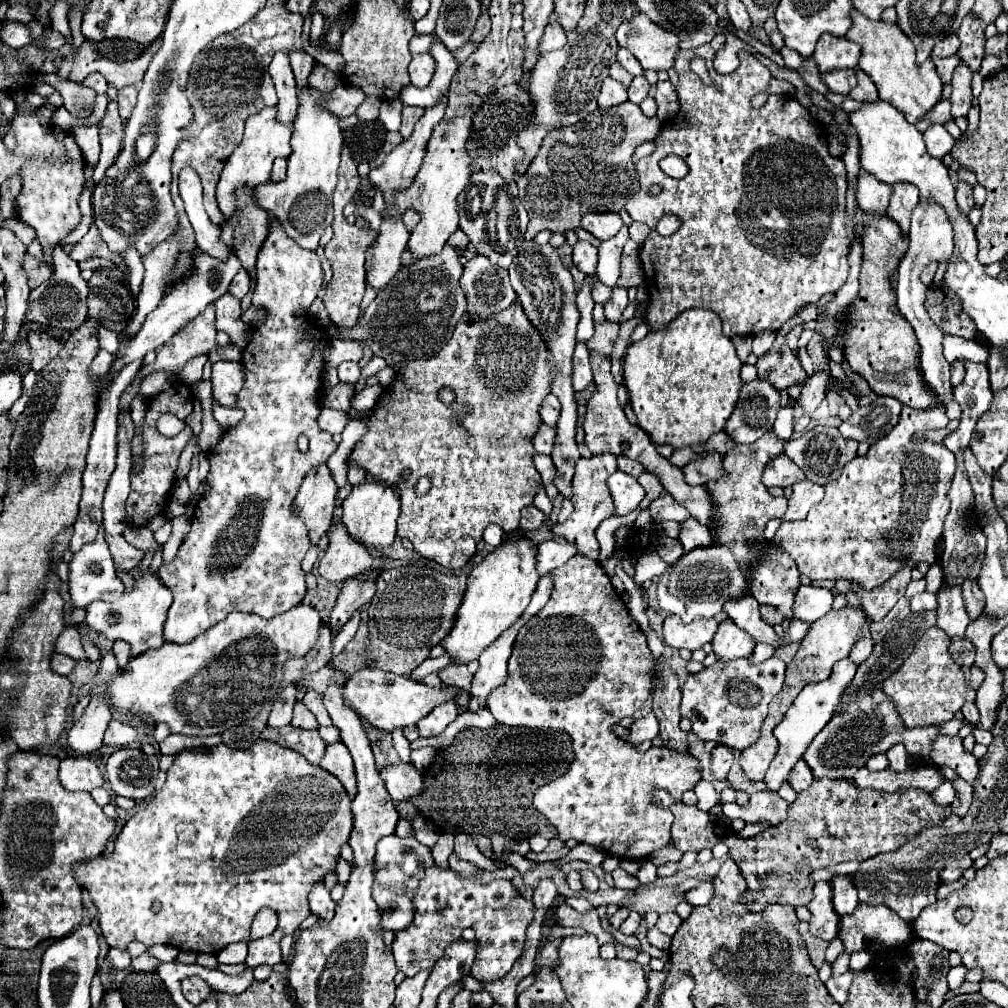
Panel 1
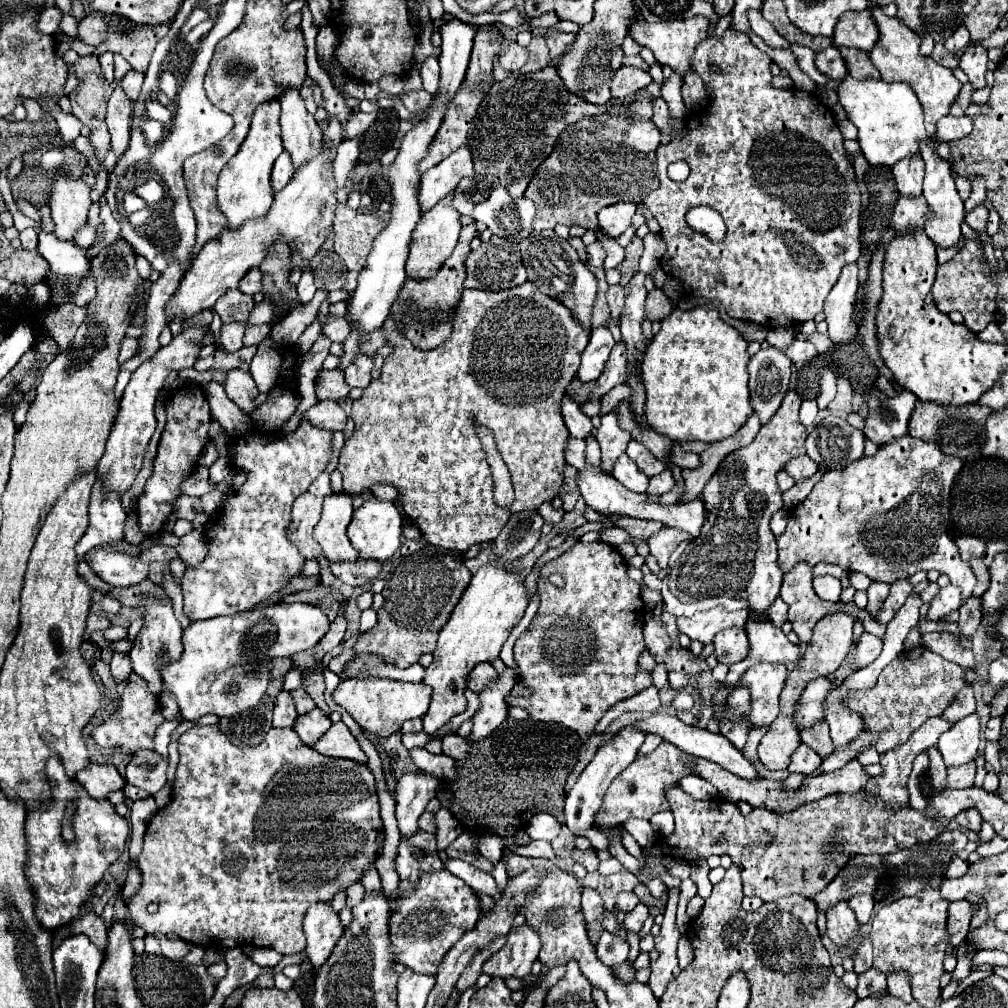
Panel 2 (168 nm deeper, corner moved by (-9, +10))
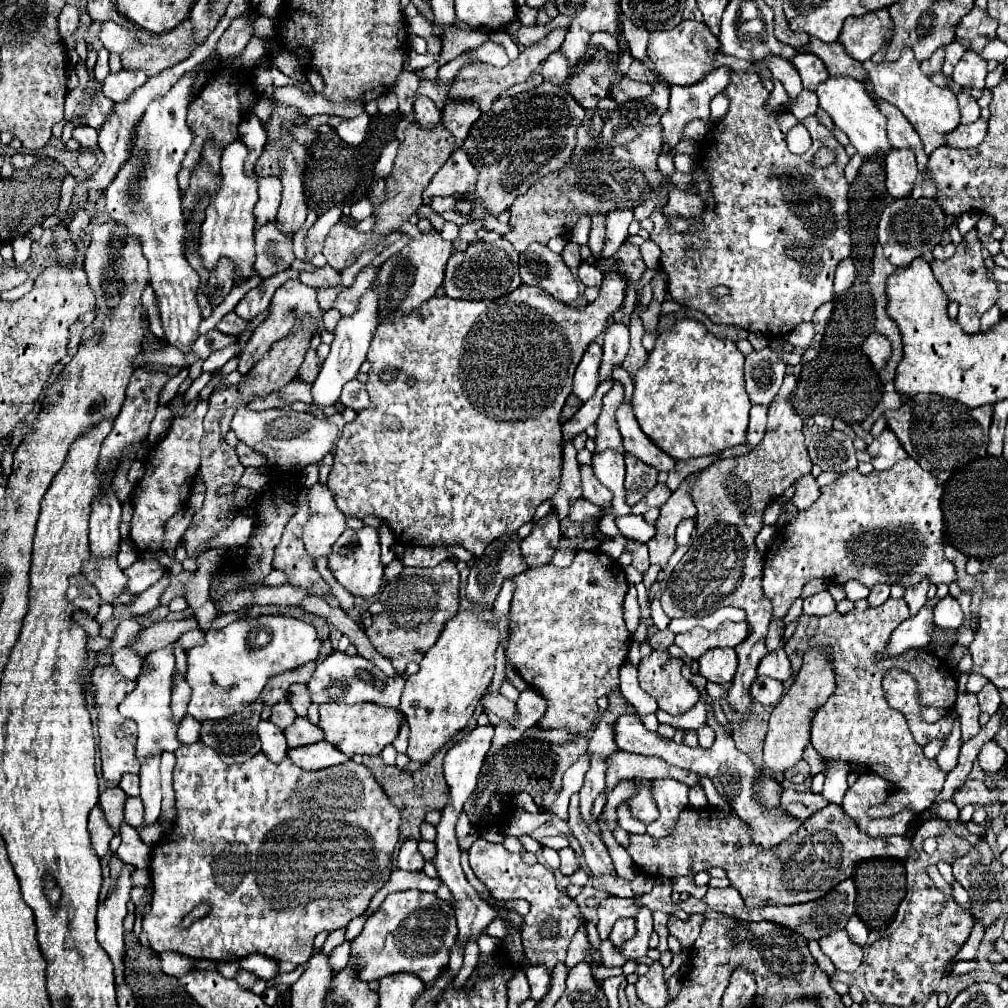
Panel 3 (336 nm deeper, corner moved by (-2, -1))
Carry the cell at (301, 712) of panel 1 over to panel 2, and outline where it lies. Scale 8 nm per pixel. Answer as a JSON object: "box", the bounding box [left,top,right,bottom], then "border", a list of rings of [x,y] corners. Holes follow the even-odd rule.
{"box":[292,688,316,714],"border":[[[304,688],[294,690],[294,692],[292,692],[292,698],[296,700],[296,710],[298,710],[298,714],[306,714],[306,712],[310,712],[310,710],[316,708],[314,700],[308,696],[308,692],[304,692]]]}

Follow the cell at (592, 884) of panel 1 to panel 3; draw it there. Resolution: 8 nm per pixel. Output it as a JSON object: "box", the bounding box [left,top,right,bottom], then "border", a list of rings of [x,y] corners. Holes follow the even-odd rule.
{"box":[557,847,579,875],"border":[[[565,847],[565,849],[557,851],[557,853],[559,853],[559,857],[561,857],[561,867],[559,867],[559,871],[561,871],[563,875],[571,875],[571,873],[575,873],[575,871],[579,869],[579,865],[577,865],[577,861],[575,861],[575,853],[573,853],[571,847]]]}

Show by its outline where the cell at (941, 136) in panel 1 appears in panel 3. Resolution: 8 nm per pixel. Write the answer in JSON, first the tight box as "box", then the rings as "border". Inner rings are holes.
{"box":[947,117,987,149],"border":[[[981,117],[975,123],[969,125],[959,125],[953,133],[947,135],[947,145],[967,149],[967,147],[977,147],[987,133],[987,121]]]}

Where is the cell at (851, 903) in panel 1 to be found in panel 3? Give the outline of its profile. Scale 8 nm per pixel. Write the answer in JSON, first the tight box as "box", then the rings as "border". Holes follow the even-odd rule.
{"box":[847,915,869,947],"border":[[[853,915],[853,919],[849,919],[849,923],[847,923],[847,933],[849,933],[849,937],[851,937],[851,941],[853,941],[855,945],[859,945],[859,947],[865,947],[865,945],[867,945],[869,929],[865,927],[865,923],[863,923],[857,915]]]}

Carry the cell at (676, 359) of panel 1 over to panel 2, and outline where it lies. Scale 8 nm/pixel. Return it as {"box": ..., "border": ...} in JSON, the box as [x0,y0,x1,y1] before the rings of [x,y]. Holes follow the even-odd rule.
{"box":[640,304,750,442],"border":[[[702,304],[690,310],[676,308],[662,320],[660,332],[650,340],[640,360],[640,378],[646,388],[646,420],[656,432],[664,432],[674,442],[702,440],[718,442],[734,432],[750,418],[750,392],[748,392],[748,352],[742,334],[728,326],[716,306]]]}

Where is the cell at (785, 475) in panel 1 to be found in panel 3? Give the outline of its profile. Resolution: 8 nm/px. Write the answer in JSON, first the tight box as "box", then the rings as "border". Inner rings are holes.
{"box":[791,473,821,511],"border":[[[809,473],[809,475],[805,475],[805,477],[801,477],[797,481],[797,491],[795,491],[795,495],[793,495],[791,501],[803,511],[803,509],[811,507],[817,501],[819,495],[821,495],[821,487],[817,485],[815,477]]]}

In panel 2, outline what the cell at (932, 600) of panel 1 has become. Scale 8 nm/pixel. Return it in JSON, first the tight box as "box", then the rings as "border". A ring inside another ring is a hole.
{"box":[928,584,960,620],"border":[[[948,584],[948,586],[940,588],[940,592],[932,598],[928,614],[930,614],[930,620],[938,620],[944,614],[958,610],[958,608],[960,608],[960,588]]]}

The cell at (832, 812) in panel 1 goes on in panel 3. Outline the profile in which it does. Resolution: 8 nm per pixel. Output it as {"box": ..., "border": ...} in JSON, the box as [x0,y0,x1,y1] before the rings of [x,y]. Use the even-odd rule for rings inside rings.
{"box":[627,805,913,907],"border":[[[827,805],[825,809],[821,809],[813,817],[809,817],[805,821],[805,827],[801,827],[801,831],[791,835],[785,843],[773,847],[773,851],[761,853],[761,851],[757,851],[757,847],[753,847],[749,827],[745,827],[745,823],[741,823],[737,819],[737,815],[725,813],[721,809],[691,809],[691,807],[687,807],[685,811],[681,811],[681,819],[679,819],[675,833],[671,837],[653,839],[649,835],[629,835],[627,851],[633,857],[635,865],[643,873],[653,875],[653,877],[659,875],[659,877],[673,879],[673,877],[681,877],[681,875],[697,875],[699,871],[705,871],[711,867],[721,867],[727,871],[731,885],[741,893],[747,907],[763,907],[763,905],[795,905],[795,903],[807,903],[807,901],[819,899],[821,895],[831,891],[835,885],[849,879],[853,875],[855,863],[859,863],[863,859],[871,859],[871,857],[907,859],[913,853],[913,845],[907,837],[899,837],[899,835],[871,839],[869,835],[865,835],[857,829],[857,823],[853,823],[851,819],[847,819],[843,815],[843,807]],[[781,849],[783,851],[797,851],[797,863],[793,865],[793,861],[789,859],[791,853],[787,855],[787,859],[783,859],[785,853],[781,853]]]}

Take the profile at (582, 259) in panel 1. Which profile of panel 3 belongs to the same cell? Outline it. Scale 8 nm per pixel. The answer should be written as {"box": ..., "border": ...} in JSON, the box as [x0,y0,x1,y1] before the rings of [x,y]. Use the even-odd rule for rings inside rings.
{"box":[579,261,603,287],"border":[[[583,261],[581,267],[579,267],[579,279],[581,279],[581,283],[587,285],[587,287],[601,287],[603,273],[601,273],[595,265]]]}

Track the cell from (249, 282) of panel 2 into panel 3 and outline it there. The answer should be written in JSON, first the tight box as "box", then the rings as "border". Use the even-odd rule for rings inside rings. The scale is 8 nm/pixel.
{"box":[235,269,299,321],"border":[[[285,269],[285,271],[281,271],[281,273],[273,275],[273,277],[263,279],[263,283],[261,283],[259,287],[251,289],[251,291],[239,301],[239,305],[235,307],[235,313],[237,313],[241,319],[245,319],[245,321],[259,317],[259,315],[269,307],[271,297],[273,297],[273,293],[281,287],[281,283],[285,283],[285,281],[289,281],[289,279],[297,279],[297,277],[299,277],[297,271]]]}

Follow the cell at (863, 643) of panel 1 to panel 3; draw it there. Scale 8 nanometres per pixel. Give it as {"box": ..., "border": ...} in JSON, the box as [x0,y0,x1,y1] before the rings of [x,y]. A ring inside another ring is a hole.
{"box":[867,583,889,607],"border":[[[877,583],[875,587],[871,587],[871,595],[867,597],[871,607],[883,605],[887,599],[889,599],[889,585],[885,585],[885,583]]]}

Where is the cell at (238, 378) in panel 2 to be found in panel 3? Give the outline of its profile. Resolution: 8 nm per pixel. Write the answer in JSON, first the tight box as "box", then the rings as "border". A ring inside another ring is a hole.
{"box":[231,405,339,473],"border":[[[247,405],[235,413],[231,429],[235,431],[241,443],[265,455],[271,467],[279,467],[287,473],[301,473],[307,465],[321,461],[331,451],[331,445],[337,441],[339,433],[337,427],[327,419],[321,421],[313,415],[297,413],[293,409],[271,409],[271,413],[259,413],[259,411],[249,411]]]}

